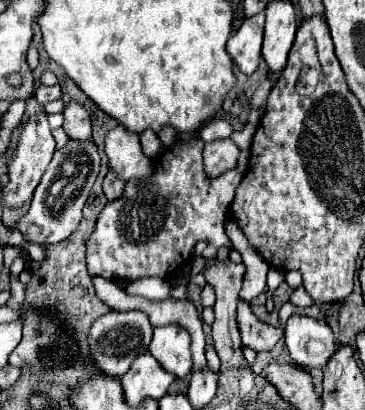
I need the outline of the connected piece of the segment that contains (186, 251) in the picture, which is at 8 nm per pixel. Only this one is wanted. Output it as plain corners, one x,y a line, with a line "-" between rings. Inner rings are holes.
194,137
180,141
174,149
162,151
156,161
156,171
146,181
132,181
124,189
124,197
108,203
96,219
92,235
86,239
86,263
92,275
106,279
138,279
138,277
166,277
172,269
190,259
192,249
198,241
222,249
232,249
226,235
226,205
234,199
234,191
242,181
242,175
232,169
220,177
210,179
200,165
204,141
-
166,157
188,157
192,161
186,189
178,189
174,173
166,173
-
202,185
202,189
192,189

